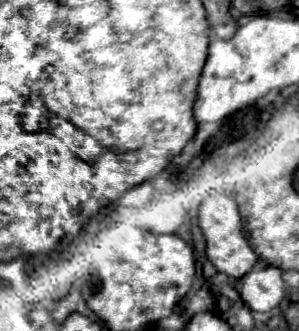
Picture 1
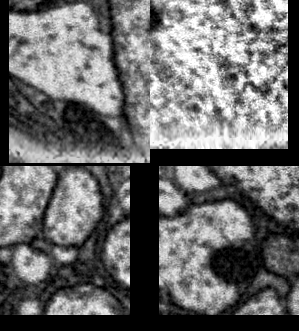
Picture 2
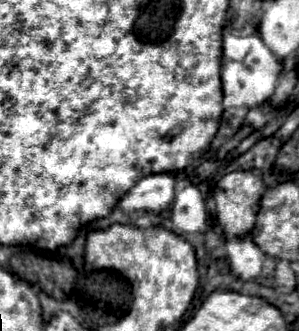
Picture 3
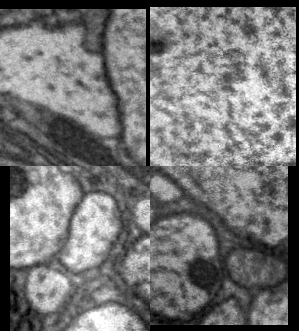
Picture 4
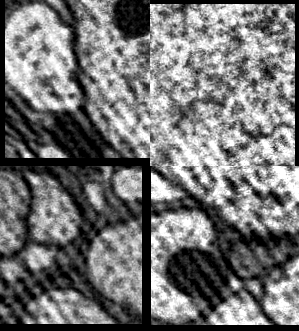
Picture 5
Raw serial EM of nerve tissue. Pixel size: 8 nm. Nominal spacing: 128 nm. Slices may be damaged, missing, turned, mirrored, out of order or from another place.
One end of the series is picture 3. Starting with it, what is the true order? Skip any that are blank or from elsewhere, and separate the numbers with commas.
3, 5, 2, 4, 1

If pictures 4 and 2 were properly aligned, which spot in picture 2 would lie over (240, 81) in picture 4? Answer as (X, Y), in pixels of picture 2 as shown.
(230, 55)

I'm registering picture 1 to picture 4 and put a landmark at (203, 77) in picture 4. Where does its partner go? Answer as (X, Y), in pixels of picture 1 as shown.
(116, 61)

